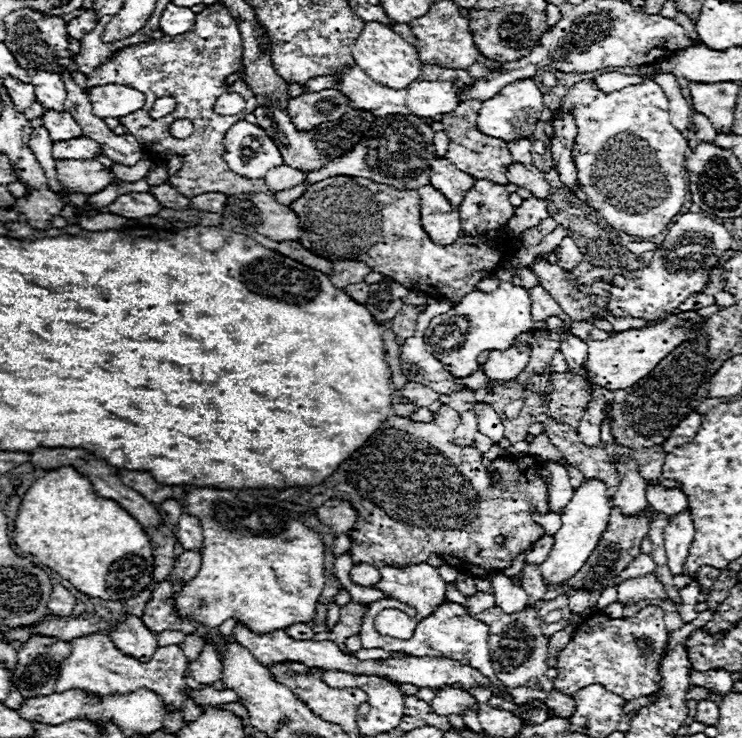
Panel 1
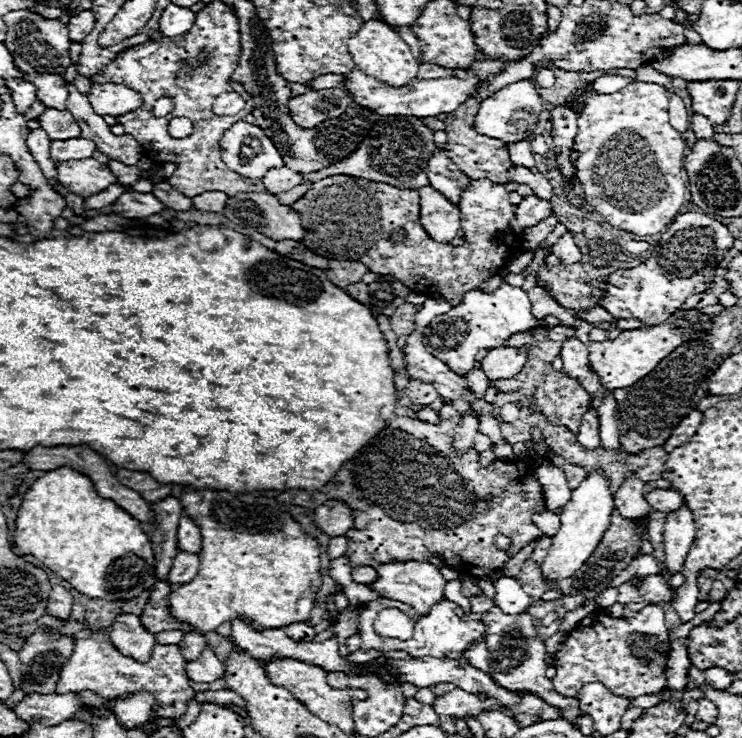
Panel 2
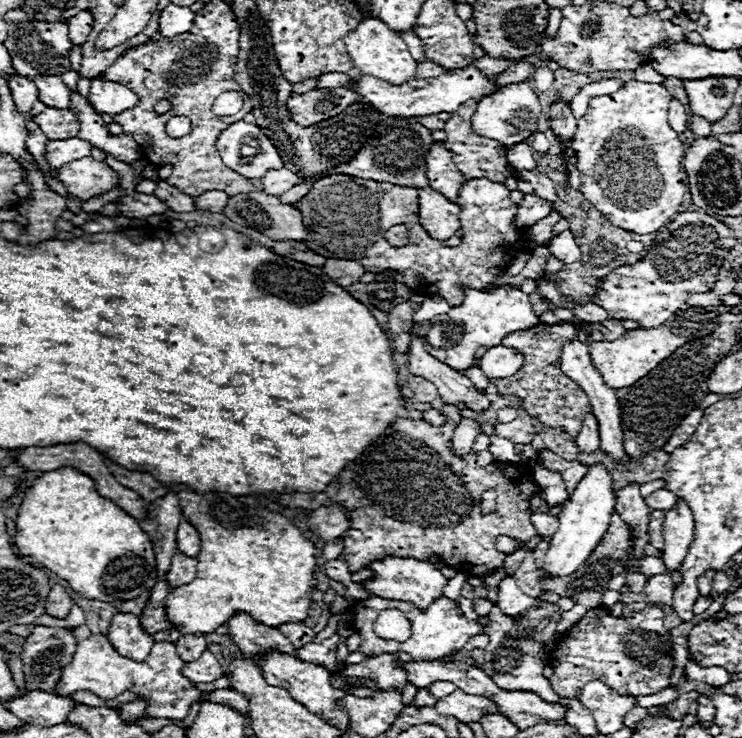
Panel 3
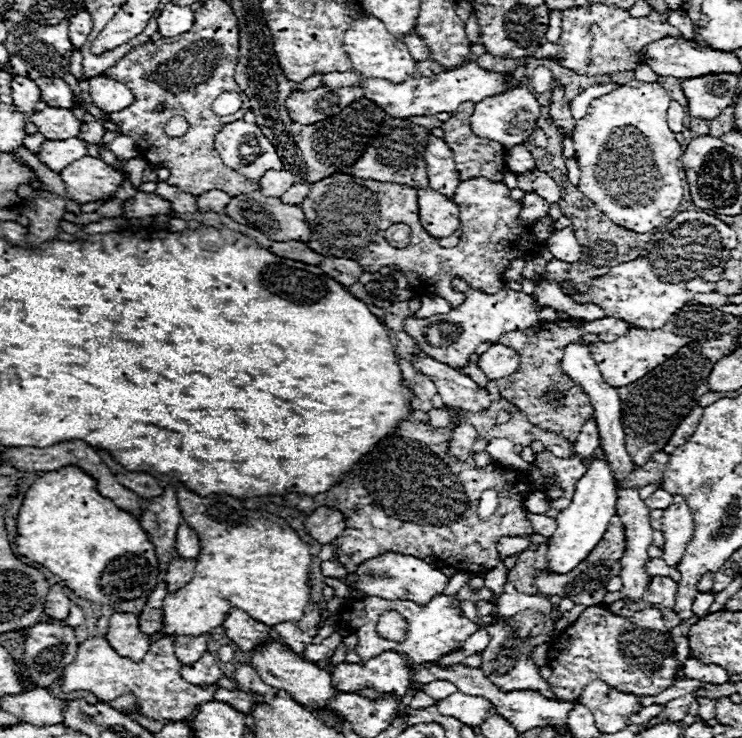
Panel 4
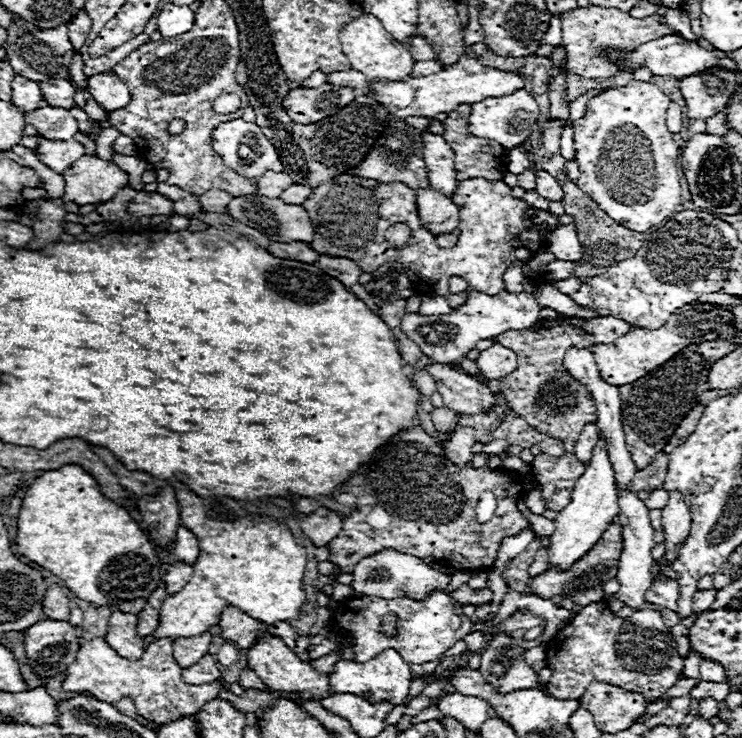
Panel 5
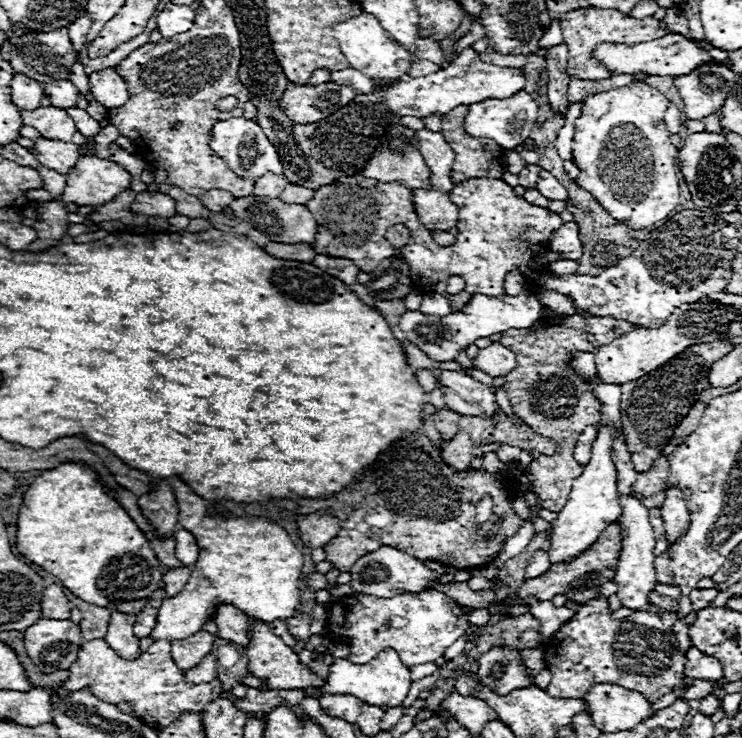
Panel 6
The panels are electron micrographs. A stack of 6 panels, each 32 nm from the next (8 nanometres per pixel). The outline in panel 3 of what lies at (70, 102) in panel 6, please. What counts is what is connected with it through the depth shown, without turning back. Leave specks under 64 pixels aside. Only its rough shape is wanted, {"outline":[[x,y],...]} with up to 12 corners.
{"outline":[[60,76],[32,78],[38,100],[46,106],[66,106],[70,88]]}

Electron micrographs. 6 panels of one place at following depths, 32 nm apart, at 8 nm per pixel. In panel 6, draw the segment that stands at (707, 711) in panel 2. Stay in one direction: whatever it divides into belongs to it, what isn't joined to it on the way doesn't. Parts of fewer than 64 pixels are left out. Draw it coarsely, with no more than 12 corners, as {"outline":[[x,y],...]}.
{"outline":[[714,696],[700,700],[700,712],[712,716],[720,706]]}

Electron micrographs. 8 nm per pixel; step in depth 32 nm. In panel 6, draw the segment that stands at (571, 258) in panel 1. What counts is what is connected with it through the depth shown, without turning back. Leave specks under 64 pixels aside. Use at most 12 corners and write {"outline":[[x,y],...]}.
{"outline":[[576,222],[562,224],[550,250],[564,260],[580,260]]}

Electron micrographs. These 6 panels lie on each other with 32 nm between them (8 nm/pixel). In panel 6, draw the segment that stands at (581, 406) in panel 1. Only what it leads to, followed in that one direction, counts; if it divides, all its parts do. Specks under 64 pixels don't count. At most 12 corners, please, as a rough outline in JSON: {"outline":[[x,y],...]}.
{"outline":[[600,316],[506,330],[514,414],[572,452],[598,400],[564,362],[634,330]]}

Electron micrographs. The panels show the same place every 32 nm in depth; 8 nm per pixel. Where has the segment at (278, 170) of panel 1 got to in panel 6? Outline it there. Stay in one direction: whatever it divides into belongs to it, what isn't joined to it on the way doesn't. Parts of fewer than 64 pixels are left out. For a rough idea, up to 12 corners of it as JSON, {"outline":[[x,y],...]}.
{"outline":[[264,174],[254,184],[258,196],[278,196],[290,180],[284,174]]}

